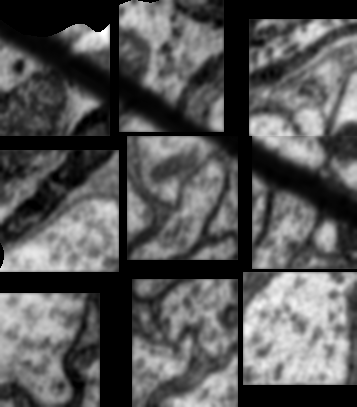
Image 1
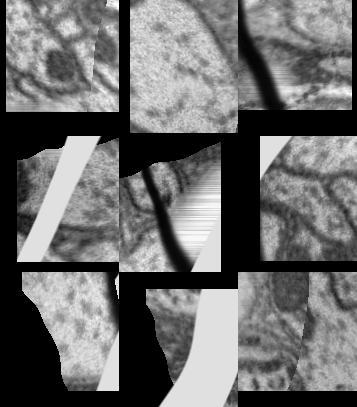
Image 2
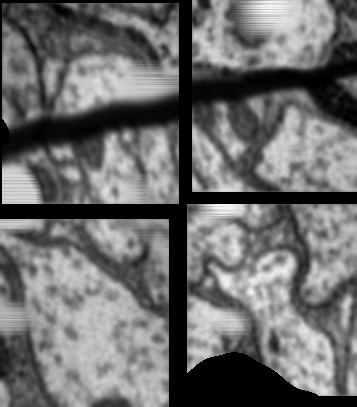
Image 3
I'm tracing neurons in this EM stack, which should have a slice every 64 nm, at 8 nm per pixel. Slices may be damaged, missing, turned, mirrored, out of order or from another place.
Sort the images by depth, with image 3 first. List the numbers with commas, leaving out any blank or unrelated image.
3, 2, 1

